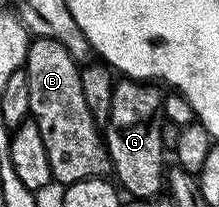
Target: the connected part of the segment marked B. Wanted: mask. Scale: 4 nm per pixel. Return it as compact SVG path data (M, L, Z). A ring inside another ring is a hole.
M39 36L31 39L30 48L26 51L25 70L28 74L28 95L30 97L30 116L36 122L36 126L40 126L40 138L44 138L44 150L48 150L48 166L52 166L52 174L54 180L59 185L65 186L67 184L75 184L84 178L92 178L93 176L105 177L111 171L110 155L106 153L106 146L104 143L103 133L100 131L100 125L92 118L92 114L88 114L88 102L84 102L84 86L80 86L80 78L82 73L80 71L79 61L72 58L72 54L64 46L60 46L60 42L56 42L52 38L44 38Z

